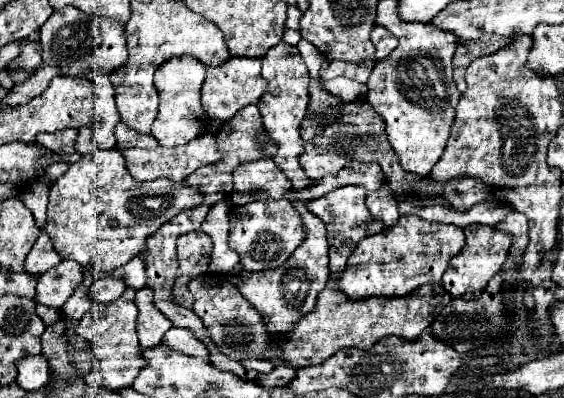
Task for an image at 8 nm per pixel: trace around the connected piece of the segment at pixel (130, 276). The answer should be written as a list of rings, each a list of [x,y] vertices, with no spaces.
[[[133,257],[127,265],[119,267],[113,277],[117,279],[123,279],[127,287],[133,287],[133,289],[141,289],[145,287],[147,283],[147,277],[145,277],[145,261],[141,261],[139,257]]]

